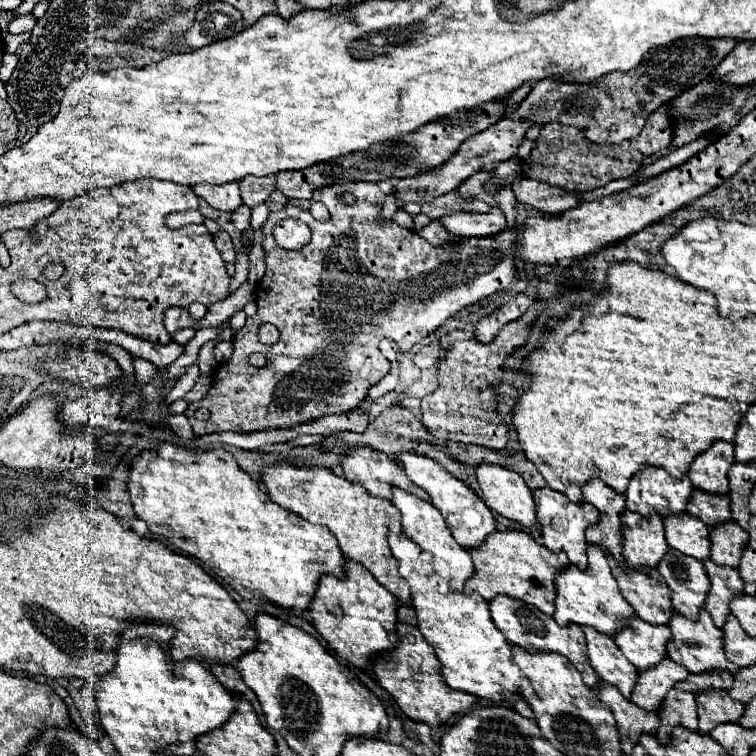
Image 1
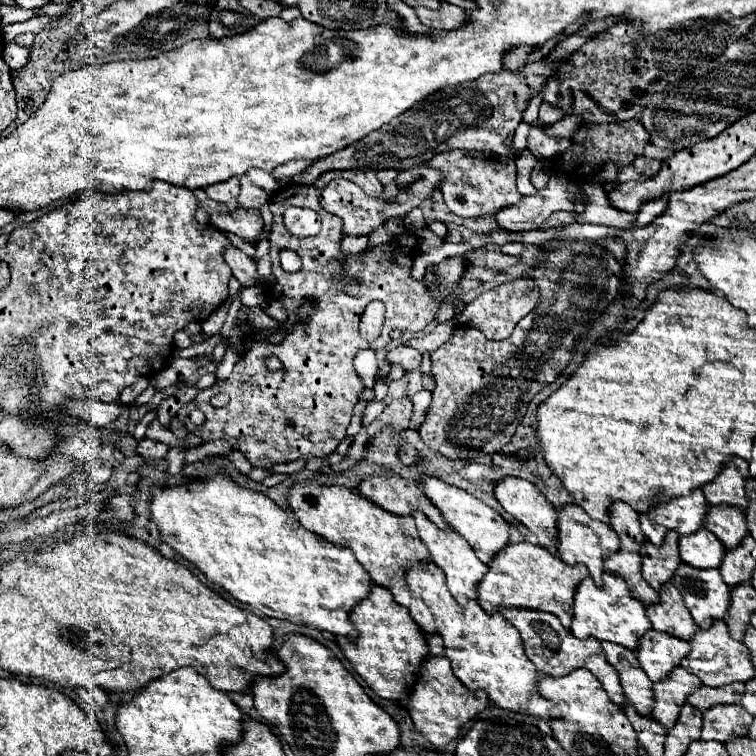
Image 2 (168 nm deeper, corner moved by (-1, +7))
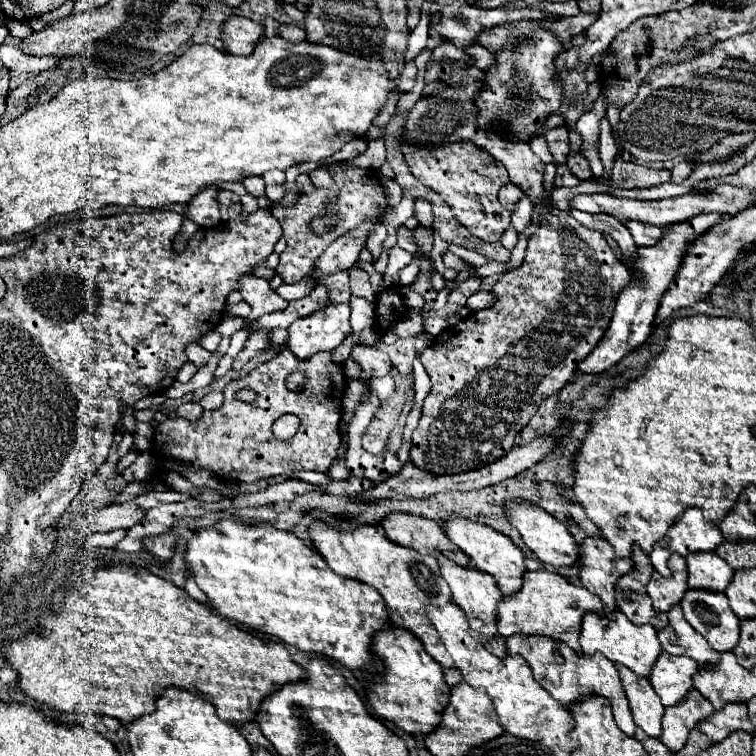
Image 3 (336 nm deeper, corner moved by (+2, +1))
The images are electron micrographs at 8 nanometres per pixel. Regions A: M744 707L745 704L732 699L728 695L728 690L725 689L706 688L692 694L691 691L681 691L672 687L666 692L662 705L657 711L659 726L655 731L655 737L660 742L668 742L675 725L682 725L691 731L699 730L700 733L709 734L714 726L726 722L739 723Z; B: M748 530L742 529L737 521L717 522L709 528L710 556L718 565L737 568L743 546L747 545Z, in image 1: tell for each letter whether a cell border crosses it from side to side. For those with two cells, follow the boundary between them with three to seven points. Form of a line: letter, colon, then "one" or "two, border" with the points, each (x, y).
A: two, border (695, 694), (696, 712), (698, 729)
B: one

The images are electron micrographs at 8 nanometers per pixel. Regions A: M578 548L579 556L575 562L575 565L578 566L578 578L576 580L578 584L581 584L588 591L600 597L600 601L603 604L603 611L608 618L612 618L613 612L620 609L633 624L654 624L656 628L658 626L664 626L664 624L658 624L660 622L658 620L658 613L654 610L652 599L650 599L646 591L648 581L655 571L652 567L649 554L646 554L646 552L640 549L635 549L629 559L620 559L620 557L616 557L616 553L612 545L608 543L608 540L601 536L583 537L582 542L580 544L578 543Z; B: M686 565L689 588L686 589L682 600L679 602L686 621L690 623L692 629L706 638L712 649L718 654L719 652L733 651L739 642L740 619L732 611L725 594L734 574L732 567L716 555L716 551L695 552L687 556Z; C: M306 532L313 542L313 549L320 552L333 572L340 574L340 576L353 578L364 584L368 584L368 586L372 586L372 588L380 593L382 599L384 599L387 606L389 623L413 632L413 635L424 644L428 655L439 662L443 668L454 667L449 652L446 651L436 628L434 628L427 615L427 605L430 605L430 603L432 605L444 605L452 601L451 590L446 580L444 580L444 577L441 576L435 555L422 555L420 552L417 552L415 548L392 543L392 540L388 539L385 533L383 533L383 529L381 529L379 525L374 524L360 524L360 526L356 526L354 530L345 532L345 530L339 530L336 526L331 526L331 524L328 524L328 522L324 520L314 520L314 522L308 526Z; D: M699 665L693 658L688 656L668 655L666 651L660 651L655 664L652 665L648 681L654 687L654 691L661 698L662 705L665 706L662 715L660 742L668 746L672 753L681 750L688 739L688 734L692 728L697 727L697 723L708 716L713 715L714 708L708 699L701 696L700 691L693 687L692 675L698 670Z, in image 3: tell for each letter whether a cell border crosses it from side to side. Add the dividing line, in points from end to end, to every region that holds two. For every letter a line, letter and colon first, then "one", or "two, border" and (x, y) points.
A: two, border (631, 558), (631, 568), (614, 585), (617, 608)
B: two, border (689, 587), (703, 587), (707, 590), (717, 590), (724, 593)
C: one
D: two, border (693, 687), (677, 703), (665, 706)

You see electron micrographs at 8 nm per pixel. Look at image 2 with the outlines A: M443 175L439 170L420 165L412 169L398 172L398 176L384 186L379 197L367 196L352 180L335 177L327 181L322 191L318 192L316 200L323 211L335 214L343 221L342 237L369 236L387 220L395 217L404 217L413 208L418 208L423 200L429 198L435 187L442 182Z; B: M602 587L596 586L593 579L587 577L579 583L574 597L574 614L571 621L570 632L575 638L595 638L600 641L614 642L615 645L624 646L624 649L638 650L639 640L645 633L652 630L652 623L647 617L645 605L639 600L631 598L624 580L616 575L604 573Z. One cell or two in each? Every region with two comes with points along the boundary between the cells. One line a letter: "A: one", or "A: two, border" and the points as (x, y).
A: one
B: one

